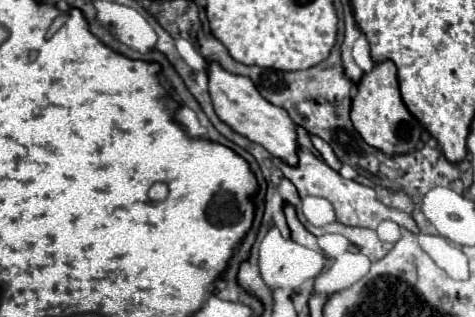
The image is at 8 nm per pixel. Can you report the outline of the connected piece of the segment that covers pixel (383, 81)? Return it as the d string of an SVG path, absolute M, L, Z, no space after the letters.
M387 60L375 64L373 70L361 78L361 82L357 84L357 96L353 98L351 106L351 122L369 146L385 152L387 156L409 154L415 148L415 142L421 140L423 126L417 122L417 118L411 116L401 100L397 68L393 62Z

